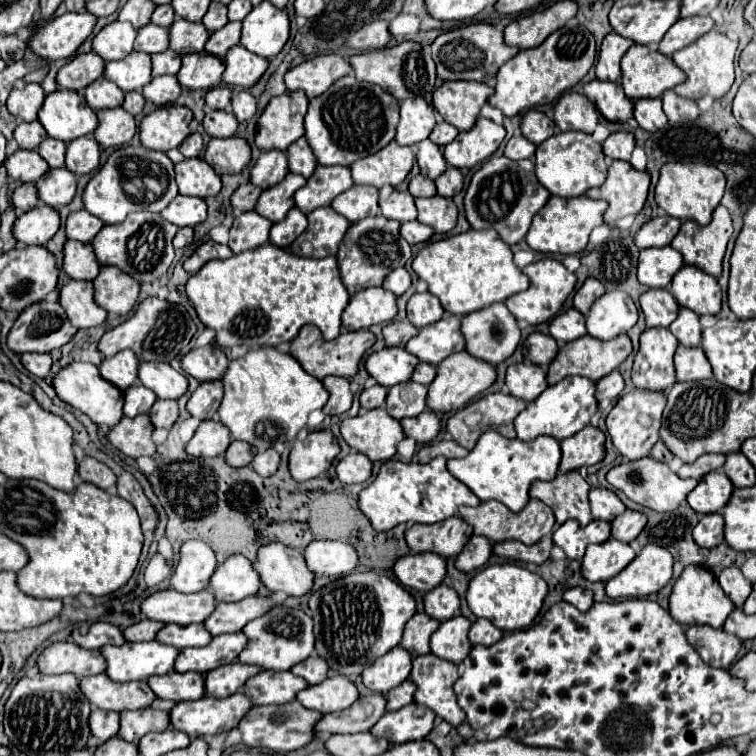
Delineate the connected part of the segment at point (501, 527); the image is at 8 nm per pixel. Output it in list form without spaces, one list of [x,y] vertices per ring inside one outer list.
[[[490,500],[490,502],[480,502],[480,506],[470,508],[470,506],[462,506],[460,508],[460,516],[474,528],[476,536],[484,536],[490,542],[504,542],[504,540],[520,540],[524,544],[534,544],[538,540],[542,540],[544,536],[550,534],[552,526],[556,524],[552,510],[542,502],[542,500],[530,500],[524,510],[520,510],[518,514],[510,512],[502,502]]]

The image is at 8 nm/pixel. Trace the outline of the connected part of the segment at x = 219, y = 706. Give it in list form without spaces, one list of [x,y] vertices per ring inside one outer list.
[[[242,692],[226,696],[226,700],[202,696],[200,700],[174,704],[170,710],[170,726],[190,738],[228,732],[238,726],[238,720],[242,720],[250,706],[250,700]]]

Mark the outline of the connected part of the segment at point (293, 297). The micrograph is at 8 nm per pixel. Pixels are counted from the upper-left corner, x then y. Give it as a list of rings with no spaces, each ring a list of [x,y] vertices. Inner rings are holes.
[[[262,244],[256,250],[234,254],[228,260],[210,260],[198,274],[190,276],[186,292],[194,302],[200,322],[216,330],[216,344],[220,348],[234,344],[258,348],[262,344],[276,346],[280,342],[290,342],[304,324],[318,326],[326,340],[334,340],[340,334],[340,314],[350,300],[350,294],[340,280],[338,262],[334,256],[300,258],[274,244]]]

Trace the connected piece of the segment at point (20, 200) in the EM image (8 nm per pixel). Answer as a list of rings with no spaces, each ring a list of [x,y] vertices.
[[[32,182],[20,184],[14,190],[14,194],[12,194],[12,204],[14,204],[14,208],[16,208],[18,214],[22,214],[22,212],[26,212],[26,210],[30,210],[34,206],[38,206],[38,190],[36,190],[36,186]]]

